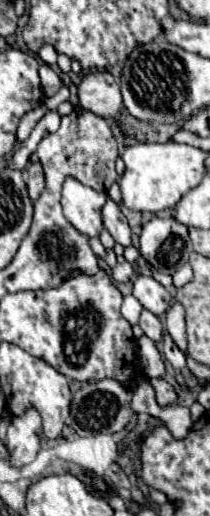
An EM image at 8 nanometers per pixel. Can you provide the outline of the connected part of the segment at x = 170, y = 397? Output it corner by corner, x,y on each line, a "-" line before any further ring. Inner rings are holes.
151,379
151,383
153,383
155,391
157,391
157,403
161,407
177,403
177,391
165,379

